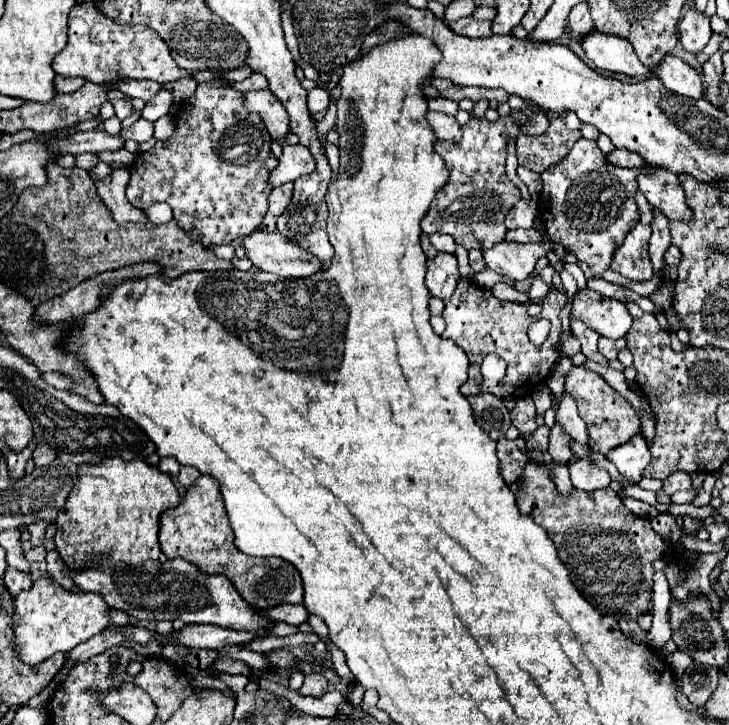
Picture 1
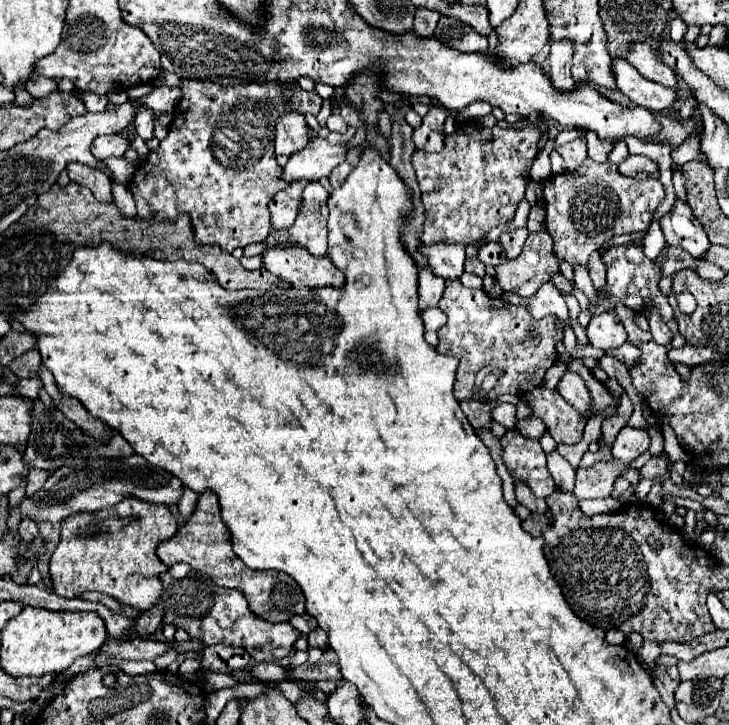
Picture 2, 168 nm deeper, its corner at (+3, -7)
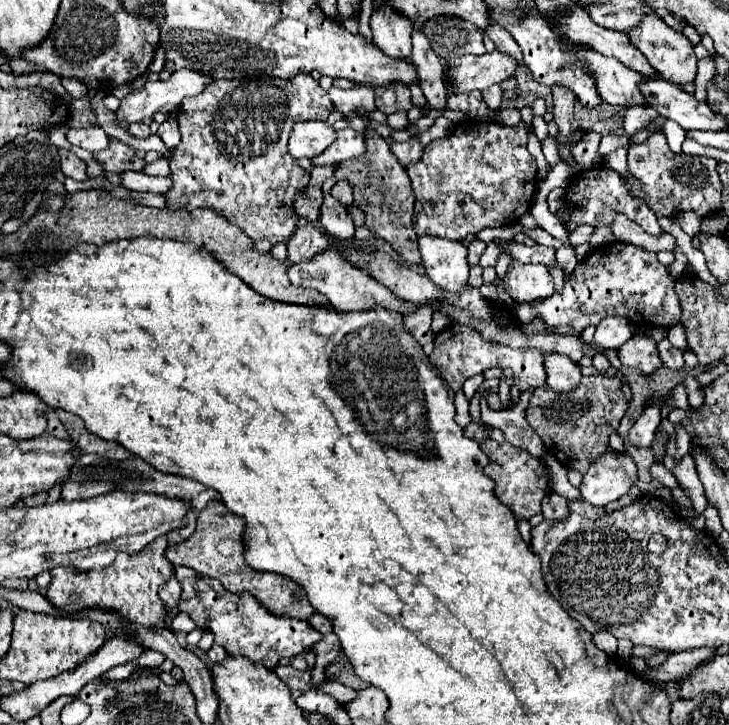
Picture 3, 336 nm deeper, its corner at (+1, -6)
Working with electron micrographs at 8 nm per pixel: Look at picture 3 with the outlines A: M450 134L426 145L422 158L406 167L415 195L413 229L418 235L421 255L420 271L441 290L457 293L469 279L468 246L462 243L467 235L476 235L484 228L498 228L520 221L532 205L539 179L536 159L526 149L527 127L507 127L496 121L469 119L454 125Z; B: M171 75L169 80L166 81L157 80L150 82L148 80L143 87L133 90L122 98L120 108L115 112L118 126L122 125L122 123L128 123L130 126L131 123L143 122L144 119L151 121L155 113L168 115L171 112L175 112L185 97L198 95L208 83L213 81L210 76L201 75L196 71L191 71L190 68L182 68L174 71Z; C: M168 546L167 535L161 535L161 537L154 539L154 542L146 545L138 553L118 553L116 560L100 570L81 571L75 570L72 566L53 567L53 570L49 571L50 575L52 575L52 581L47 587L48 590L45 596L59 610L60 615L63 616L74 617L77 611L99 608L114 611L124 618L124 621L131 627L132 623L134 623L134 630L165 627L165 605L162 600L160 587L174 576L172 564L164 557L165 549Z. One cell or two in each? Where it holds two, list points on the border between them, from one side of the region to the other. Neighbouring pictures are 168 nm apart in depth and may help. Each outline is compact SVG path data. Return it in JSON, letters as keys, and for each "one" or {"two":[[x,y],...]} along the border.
{"A":{"two":[[418,236],[430,234],[450,240],[462,241]]},"B":"one","C":"one"}

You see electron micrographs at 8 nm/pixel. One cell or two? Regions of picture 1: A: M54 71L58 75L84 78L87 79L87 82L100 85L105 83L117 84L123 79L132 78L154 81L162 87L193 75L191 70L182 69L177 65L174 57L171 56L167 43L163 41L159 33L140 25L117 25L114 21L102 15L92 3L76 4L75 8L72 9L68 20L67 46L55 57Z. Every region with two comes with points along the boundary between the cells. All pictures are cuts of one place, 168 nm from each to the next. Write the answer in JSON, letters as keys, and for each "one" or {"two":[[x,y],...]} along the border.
{"A":"one"}

